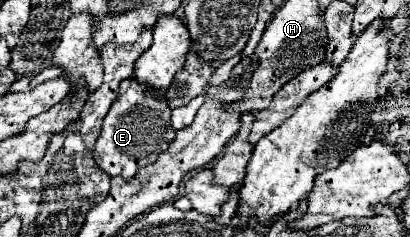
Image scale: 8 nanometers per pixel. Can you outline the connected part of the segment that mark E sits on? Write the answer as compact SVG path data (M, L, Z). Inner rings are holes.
M135 78L123 80L123 84L119 86L117 100L111 104L107 116L103 118L101 134L93 148L95 162L109 176L121 176L131 180L141 166L155 162L157 154L167 150L169 142L175 136L169 118L171 118L171 110L161 94L145 88Z

